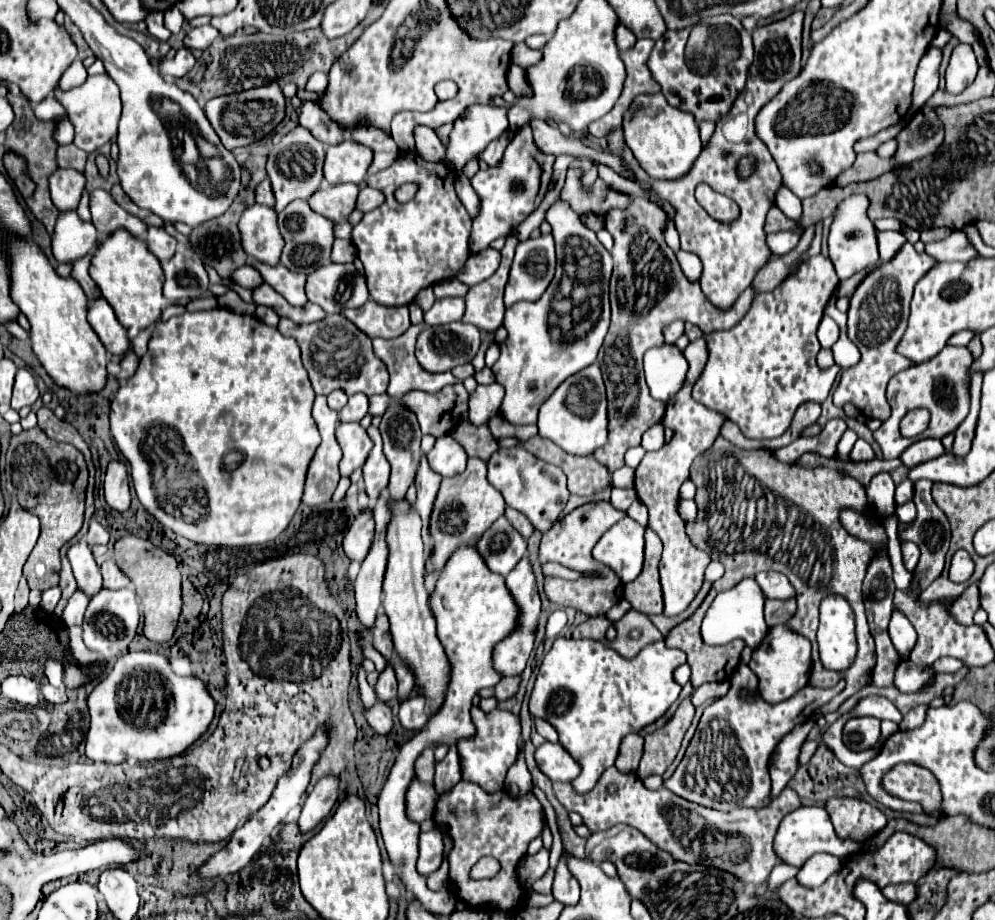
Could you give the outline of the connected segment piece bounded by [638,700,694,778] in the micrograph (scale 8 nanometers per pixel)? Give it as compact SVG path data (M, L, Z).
M684 700L672 720L668 720L660 730L646 736L644 744L644 756L638 768L638 776L650 776L650 774L664 774L666 768L674 762L680 742L690 728L690 722L694 718L694 706L690 700Z

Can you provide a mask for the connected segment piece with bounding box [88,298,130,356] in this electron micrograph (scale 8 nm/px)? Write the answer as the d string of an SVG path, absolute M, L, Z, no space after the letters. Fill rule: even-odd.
M104 298L90 304L88 322L94 328L94 332L98 334L98 338L106 344L106 350L110 354L114 354L114 356L124 356L126 354L126 350L130 348L128 332L116 320L116 314L114 314L112 306Z

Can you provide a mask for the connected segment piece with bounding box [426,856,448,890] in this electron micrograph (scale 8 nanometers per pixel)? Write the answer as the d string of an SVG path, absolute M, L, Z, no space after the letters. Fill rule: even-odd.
M444 856L444 864L440 866L440 870L436 870L436 874L428 876L426 884L428 884L430 890L444 890L446 880L448 880L448 866L446 866L446 856Z

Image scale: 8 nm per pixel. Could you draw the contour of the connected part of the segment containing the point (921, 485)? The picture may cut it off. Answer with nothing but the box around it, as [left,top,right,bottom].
[898,480,950,588]

